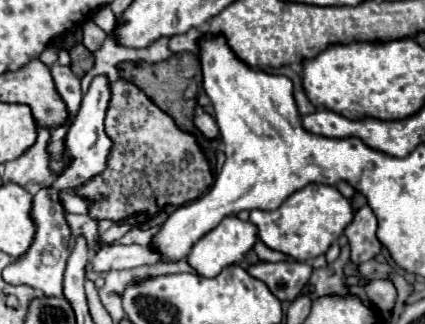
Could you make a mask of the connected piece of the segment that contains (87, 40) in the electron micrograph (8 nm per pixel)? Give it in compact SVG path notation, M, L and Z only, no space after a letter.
M92 19L82 23L82 43L86 49L96 51L104 43L104 39L106 39L106 33Z

